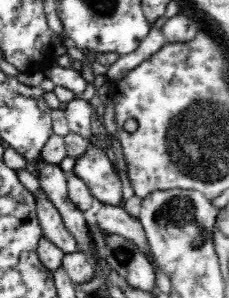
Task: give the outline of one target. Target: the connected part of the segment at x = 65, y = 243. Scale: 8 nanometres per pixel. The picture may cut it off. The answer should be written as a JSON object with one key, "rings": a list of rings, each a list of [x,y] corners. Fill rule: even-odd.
{"rings":[[[40,189],[36,195],[37,219],[39,220],[43,236],[57,245],[65,254],[78,251],[74,236],[65,227],[64,221],[54,204]]]}

